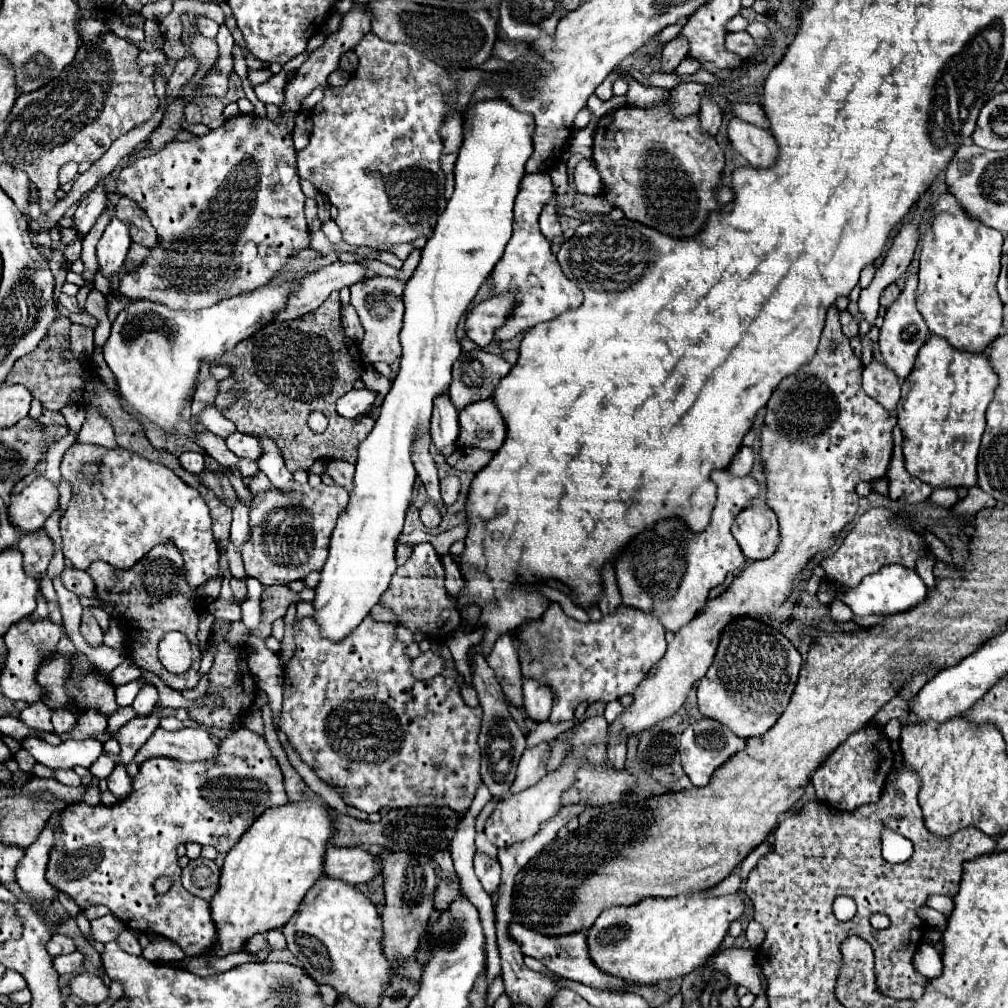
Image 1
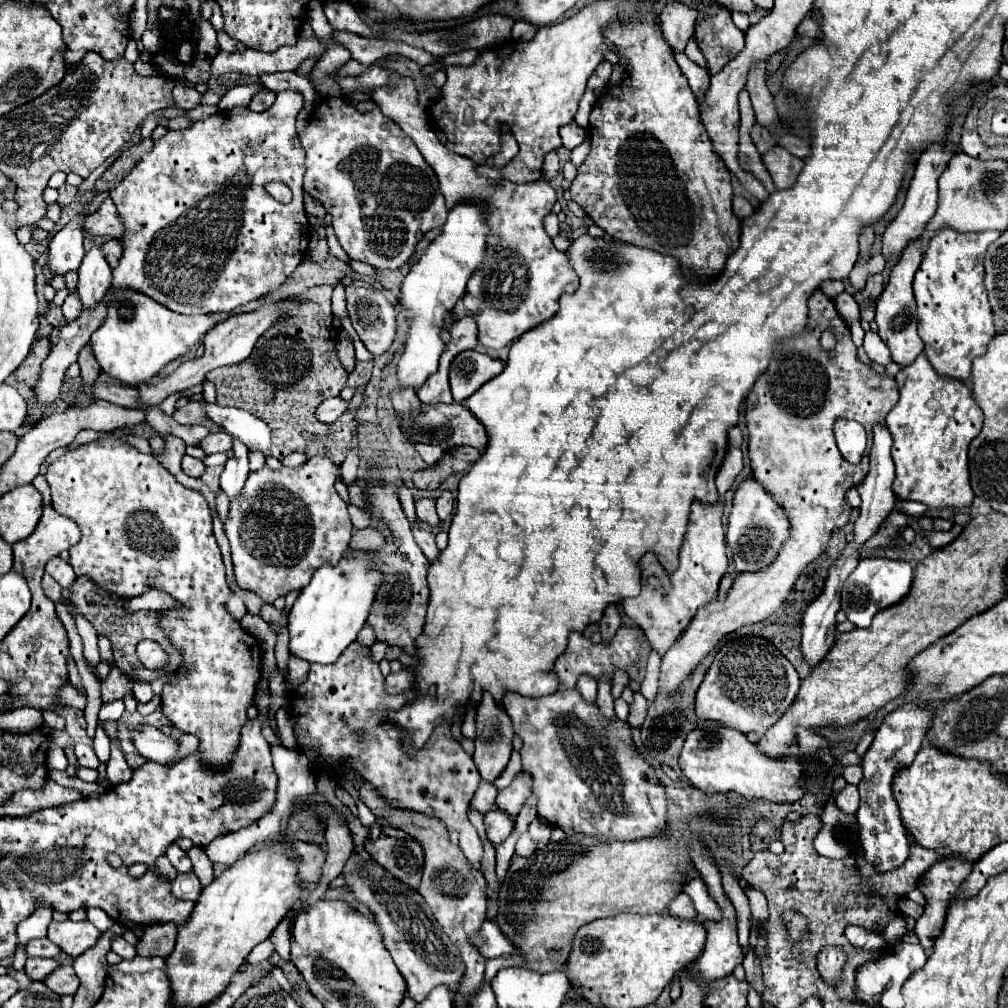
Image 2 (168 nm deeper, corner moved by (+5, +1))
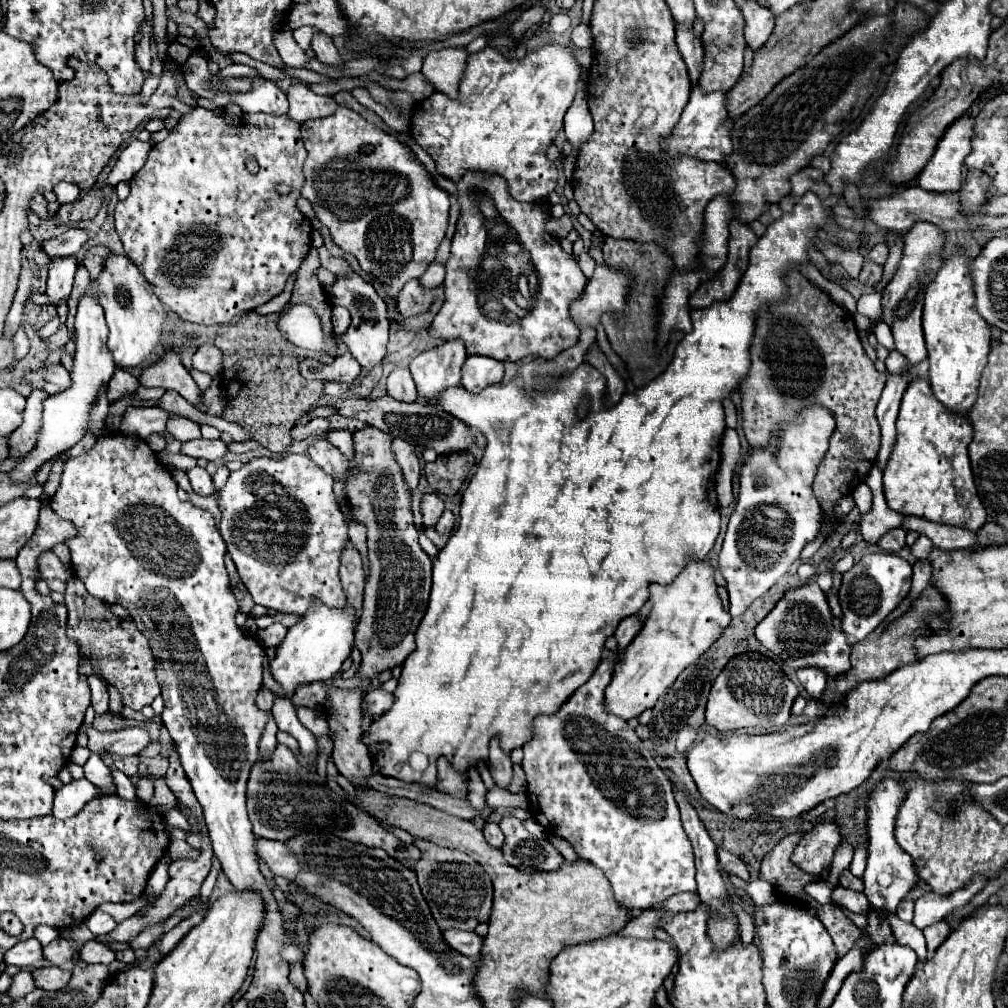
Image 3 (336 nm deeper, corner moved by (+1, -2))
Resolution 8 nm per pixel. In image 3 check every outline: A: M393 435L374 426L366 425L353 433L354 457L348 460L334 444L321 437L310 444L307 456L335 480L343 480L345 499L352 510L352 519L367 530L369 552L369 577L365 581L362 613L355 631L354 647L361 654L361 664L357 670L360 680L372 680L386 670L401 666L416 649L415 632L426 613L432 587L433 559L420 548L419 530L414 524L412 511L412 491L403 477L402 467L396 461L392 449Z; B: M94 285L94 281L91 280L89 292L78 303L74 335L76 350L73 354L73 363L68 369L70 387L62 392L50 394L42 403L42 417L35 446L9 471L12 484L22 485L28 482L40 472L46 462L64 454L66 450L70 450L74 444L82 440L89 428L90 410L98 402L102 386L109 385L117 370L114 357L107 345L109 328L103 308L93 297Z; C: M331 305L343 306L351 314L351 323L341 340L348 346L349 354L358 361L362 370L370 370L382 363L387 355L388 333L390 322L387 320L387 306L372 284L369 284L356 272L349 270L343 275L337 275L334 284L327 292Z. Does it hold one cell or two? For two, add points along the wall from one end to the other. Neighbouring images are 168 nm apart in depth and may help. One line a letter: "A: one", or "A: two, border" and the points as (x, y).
A: one
B: one
C: one

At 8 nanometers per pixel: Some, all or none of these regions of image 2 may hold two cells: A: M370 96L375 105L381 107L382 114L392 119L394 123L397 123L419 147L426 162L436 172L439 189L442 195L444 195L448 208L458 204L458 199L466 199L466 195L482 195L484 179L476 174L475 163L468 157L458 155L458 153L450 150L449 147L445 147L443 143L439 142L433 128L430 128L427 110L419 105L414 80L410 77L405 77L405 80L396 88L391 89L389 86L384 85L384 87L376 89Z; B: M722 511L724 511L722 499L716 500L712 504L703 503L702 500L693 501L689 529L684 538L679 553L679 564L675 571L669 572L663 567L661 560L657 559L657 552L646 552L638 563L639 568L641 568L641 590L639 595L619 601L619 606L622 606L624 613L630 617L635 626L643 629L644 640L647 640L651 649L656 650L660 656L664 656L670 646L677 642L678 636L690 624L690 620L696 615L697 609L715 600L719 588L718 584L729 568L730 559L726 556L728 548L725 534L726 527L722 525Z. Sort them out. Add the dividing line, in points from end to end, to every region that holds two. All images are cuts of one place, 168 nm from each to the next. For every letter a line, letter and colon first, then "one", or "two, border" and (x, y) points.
A: one
B: one

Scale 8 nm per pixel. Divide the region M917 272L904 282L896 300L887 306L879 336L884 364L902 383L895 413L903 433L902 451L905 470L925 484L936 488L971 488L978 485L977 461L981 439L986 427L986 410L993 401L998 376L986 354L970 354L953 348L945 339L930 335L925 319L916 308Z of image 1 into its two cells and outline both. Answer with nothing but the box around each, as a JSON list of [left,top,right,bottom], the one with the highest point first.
[[878,272,930,382],[895,335,998,489]]

